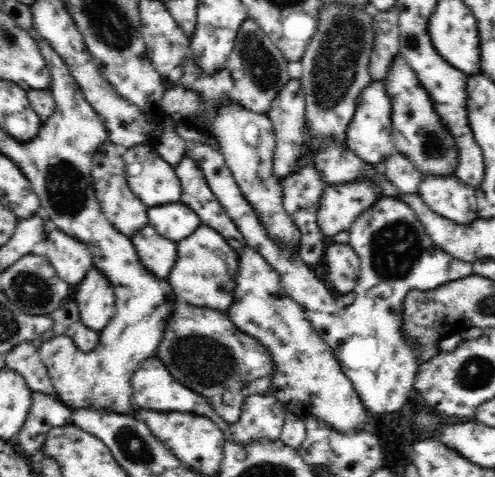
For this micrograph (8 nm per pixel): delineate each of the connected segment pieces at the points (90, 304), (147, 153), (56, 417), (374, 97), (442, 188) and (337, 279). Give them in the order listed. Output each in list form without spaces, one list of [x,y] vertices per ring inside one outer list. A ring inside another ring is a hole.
[[[96,268],[90,269],[76,288],[76,304],[82,325],[100,332],[115,316],[114,289]]]
[[[151,144],[122,150],[127,183],[148,207],[180,203],[182,187],[172,165]]]
[[[32,392],[32,404],[24,427],[10,441],[22,457],[34,456],[45,442],[48,431],[60,426],[70,426],[73,410],[70,410],[56,396],[42,392]]]
[[[373,81],[366,89],[360,91],[356,98],[356,112],[346,128],[346,138],[344,138],[348,148],[370,164],[384,162],[388,156],[397,152],[391,133],[391,116],[390,96],[383,82]]]
[[[426,174],[418,186],[417,193],[436,214],[452,222],[468,224],[468,222],[474,222],[476,218],[479,218],[475,188],[464,184],[453,174]]]
[[[330,242],[332,246],[325,250],[328,262],[328,278],[332,286],[340,292],[355,292],[360,270],[360,259],[350,245]]]

